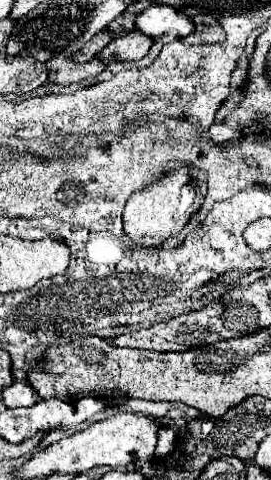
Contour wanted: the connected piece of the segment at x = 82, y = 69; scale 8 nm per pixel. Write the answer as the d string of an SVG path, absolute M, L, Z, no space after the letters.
M58 57L58 61L46 63L48 67L48 83L52 85L72 85L72 83L80 83L88 77L98 75L100 71L104 71L104 63L98 61L96 57L90 59L88 63L72 63L66 57Z

